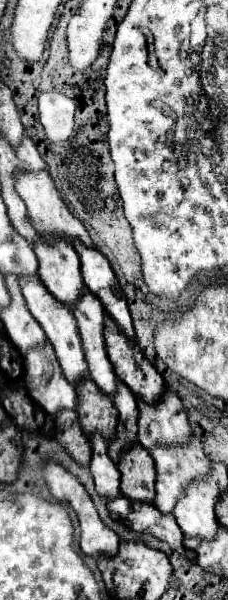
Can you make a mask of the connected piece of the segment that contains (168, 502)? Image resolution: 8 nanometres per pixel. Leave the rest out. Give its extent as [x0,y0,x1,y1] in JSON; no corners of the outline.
[152,436,210,514]

